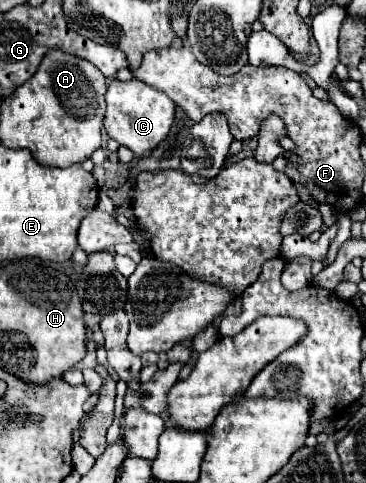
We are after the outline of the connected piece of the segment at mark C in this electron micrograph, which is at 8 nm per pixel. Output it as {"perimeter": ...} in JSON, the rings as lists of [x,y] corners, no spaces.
{"perimeter":[[[118,79],[108,81],[104,129],[114,141],[128,147],[136,157],[142,157],[144,153],[152,151],[160,141],[168,137],[170,127],[174,123],[174,115],[176,115],[176,105],[166,93],[138,79],[124,81],[124,83]]]}

